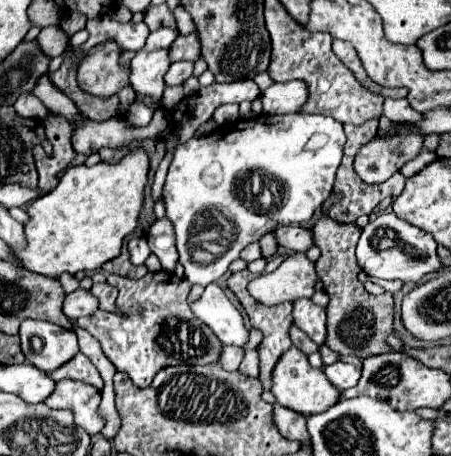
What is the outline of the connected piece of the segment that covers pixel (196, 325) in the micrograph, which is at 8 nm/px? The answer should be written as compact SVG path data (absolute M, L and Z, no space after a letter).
M148 272L144 278L122 278L118 274L108 274L107 281L118 288L116 310L98 310L92 316L78 318L76 324L90 332L102 346L106 358L116 366L116 370L126 372L130 380L144 388L152 382L160 368L176 364L214 364L220 356L220 340L210 332L210 328L194 318L186 298L190 294L190 282L178 278L172 272Z

